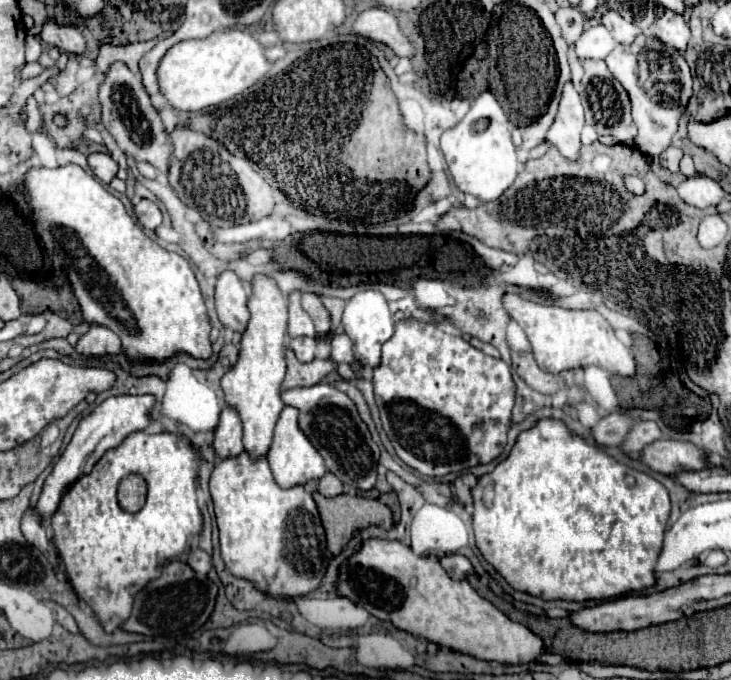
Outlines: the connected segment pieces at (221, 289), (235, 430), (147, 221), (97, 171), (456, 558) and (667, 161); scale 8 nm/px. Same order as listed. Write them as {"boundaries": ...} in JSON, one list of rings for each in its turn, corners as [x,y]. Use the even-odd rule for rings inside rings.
{"boundaries":[[[[224,272],[216,280],[216,310],[220,316],[220,322],[236,332],[246,330],[246,322],[250,318],[248,312],[248,298],[250,290],[248,286],[234,274],[234,272]]],[[[224,406],[222,414],[220,414],[220,424],[214,434],[214,450],[216,450],[218,460],[232,458],[232,456],[238,456],[244,452],[242,422],[240,422],[236,410],[232,410],[230,406]]],[[[140,200],[134,204],[134,216],[138,218],[138,222],[146,228],[146,230],[154,230],[160,226],[162,222],[162,212],[158,210],[158,206],[150,200]]],[[[94,152],[88,156],[88,164],[94,172],[94,176],[106,184],[112,182],[112,178],[116,176],[118,172],[118,164],[112,160],[110,154],[104,154],[104,152]]],[[[460,554],[444,556],[444,558],[440,558],[440,564],[450,574],[450,578],[454,578],[454,580],[466,580],[468,574],[472,572],[470,560],[466,556],[460,556]]],[[[668,146],[662,154],[660,154],[660,164],[664,168],[668,168],[670,172],[678,172],[678,162],[682,158],[682,150],[676,146]]]]}

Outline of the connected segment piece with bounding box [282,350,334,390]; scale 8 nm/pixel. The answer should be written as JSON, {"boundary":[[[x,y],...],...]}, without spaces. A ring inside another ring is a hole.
{"boundary":[[[286,350],[286,378],[282,382],[282,390],[290,390],[296,386],[314,386],[318,382],[322,382],[332,370],[334,370],[334,362],[330,358],[326,360],[312,360],[308,364],[298,362],[298,358],[294,356],[292,350]]]}

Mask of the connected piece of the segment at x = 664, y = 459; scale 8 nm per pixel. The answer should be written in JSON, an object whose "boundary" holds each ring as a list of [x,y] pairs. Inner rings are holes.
{"boundary":[[[676,440],[652,442],[646,450],[642,450],[638,460],[660,474],[678,474],[682,470],[700,470],[708,466],[700,448],[690,442]]]}

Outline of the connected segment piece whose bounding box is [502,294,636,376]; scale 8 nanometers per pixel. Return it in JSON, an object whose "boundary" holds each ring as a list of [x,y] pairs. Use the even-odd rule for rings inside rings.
{"boundary":[[[506,294],[502,302],[510,318],[516,320],[518,326],[522,326],[522,330],[526,332],[534,350],[534,358],[542,370],[550,374],[560,374],[562,370],[598,366],[608,370],[610,374],[634,376],[636,366],[632,352],[622,342],[618,342],[612,326],[606,322],[602,314],[594,310],[576,312],[558,306],[542,306],[524,300],[518,294]]]}

